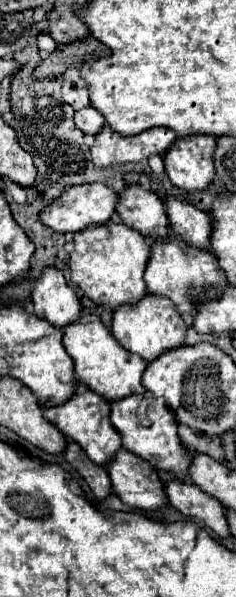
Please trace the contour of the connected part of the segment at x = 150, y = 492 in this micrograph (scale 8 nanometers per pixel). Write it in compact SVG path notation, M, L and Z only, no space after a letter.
M119 448L115 458L107 464L109 478L113 478L113 492L127 506L139 510L157 510L167 504L163 482L157 470L137 454Z

